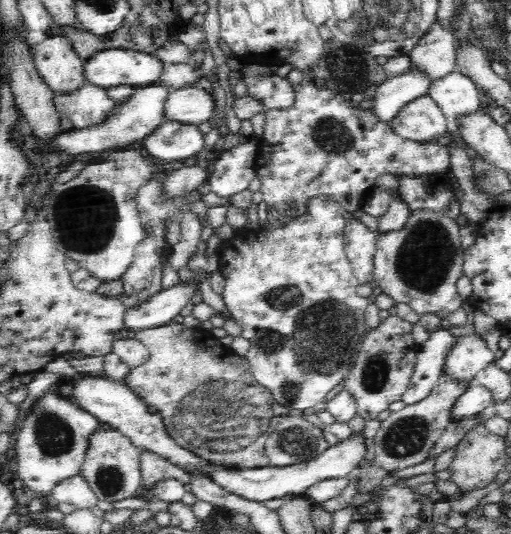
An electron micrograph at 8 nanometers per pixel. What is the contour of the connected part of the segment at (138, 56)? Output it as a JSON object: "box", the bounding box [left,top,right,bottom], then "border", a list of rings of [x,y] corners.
{"box":[81,48,162,89],"border":[[[126,48],[98,50],[84,59],[81,74],[84,82],[103,89],[120,84],[148,84],[158,78],[162,63],[150,53]]]}

